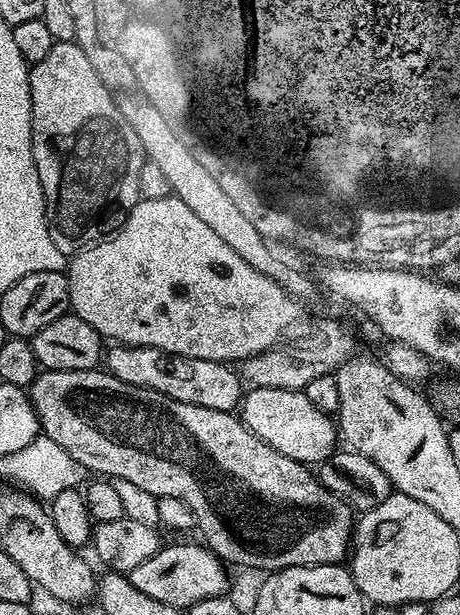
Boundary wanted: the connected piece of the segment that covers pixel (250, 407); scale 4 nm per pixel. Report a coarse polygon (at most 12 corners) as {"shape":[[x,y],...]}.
{"shape":[[253,387],[242,419],[278,454],[319,466],[337,421],[303,390]]}

